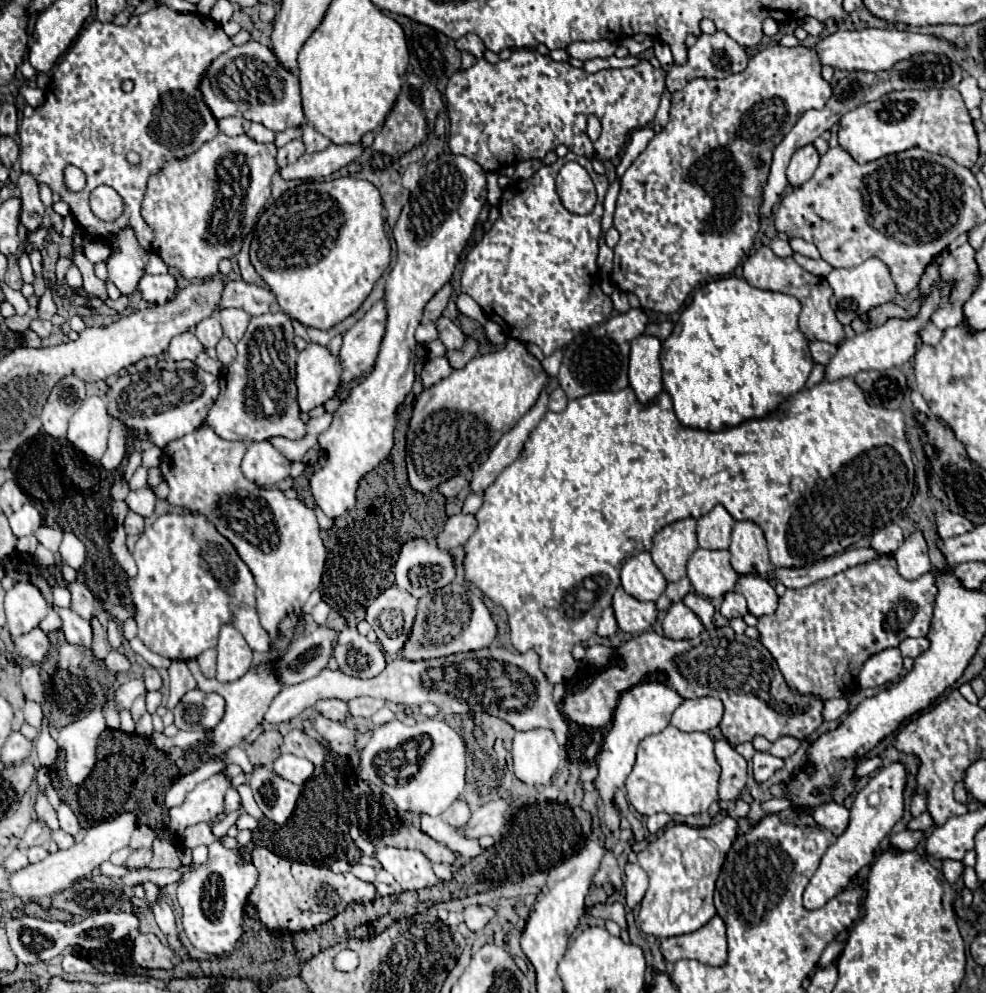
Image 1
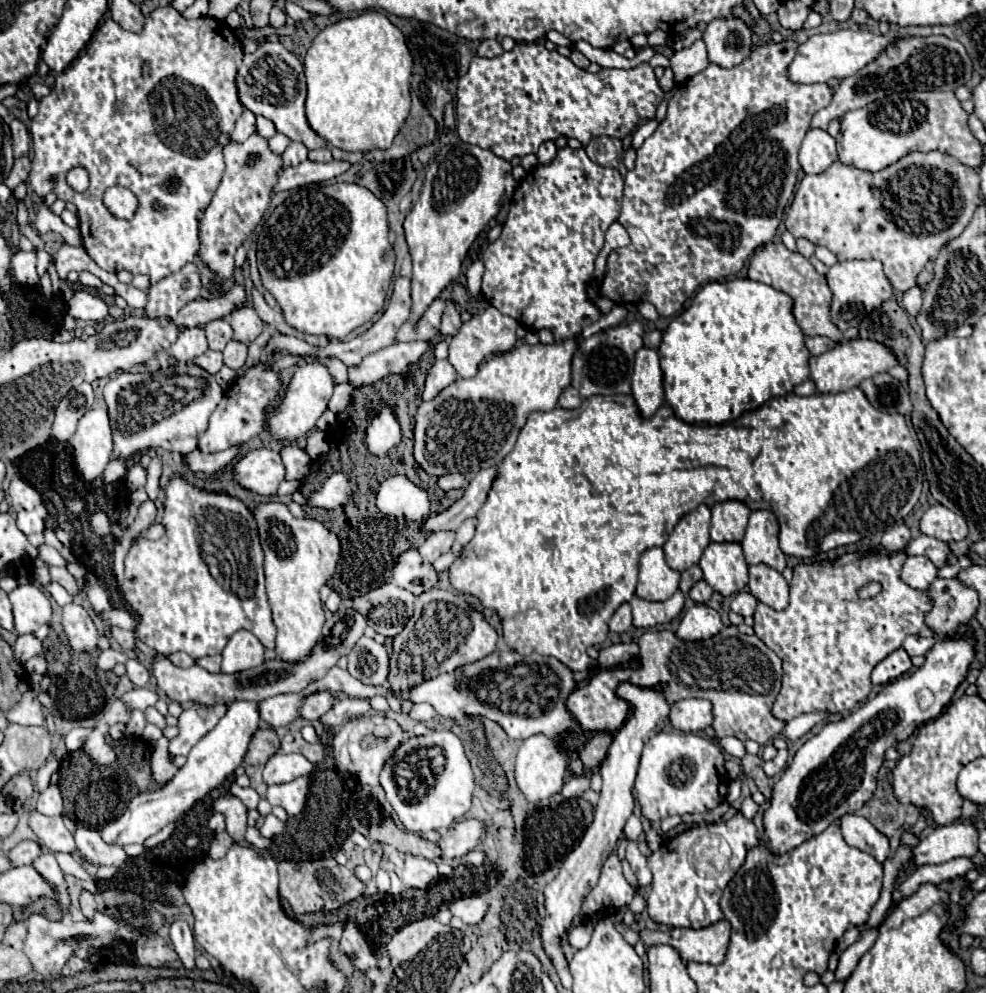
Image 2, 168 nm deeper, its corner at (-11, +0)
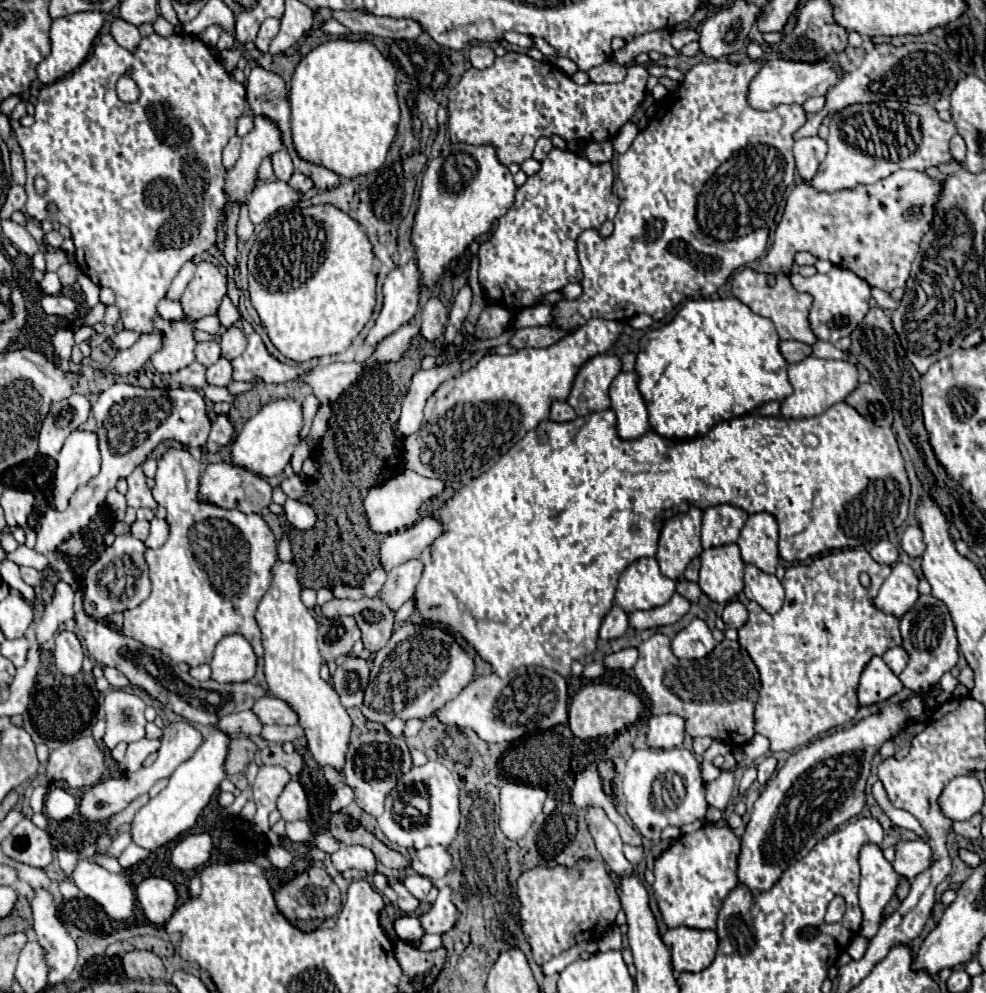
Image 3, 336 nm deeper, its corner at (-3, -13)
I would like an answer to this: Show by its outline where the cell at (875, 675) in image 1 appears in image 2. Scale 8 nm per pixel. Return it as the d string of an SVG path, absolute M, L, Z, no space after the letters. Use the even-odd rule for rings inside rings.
M896 649L894 653L890 653L886 659L882 659L874 671L872 671L872 683L880 685L880 683L888 683L892 679L898 679L900 675L912 671L912 661L908 657L908 653L904 649Z

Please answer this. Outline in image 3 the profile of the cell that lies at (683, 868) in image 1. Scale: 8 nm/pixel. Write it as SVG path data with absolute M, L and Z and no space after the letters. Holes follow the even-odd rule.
M708 824L692 834L682 834L654 864L654 898L668 928L688 926L698 930L714 930L716 914L722 900L738 886L736 862L740 838L730 826Z

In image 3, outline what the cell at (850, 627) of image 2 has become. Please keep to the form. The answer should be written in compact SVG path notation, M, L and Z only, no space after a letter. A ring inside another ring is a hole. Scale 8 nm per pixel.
M846 548L846 550L834 550L834 552L826 554L826 556L812 558L808 564L796 564L796 566L790 566L790 568L786 570L786 576L784 576L784 580L782 580L782 586L786 588L786 598L784 598L784 606L782 606L780 612L768 614L768 612L762 610L756 602L750 602L750 604L748 604L748 614L750 614L750 616L748 616L748 622L738 630L738 642L748 650L750 658L754 660L754 664L756 664L756 668L758 668L758 672L760 672L760 684L762 684L762 688L760 688L760 694L758 694L758 702L756 702L756 706L754 706L754 718L758 716L756 730L758 730L758 734L762 734L762 736L766 736L766 738L770 740L772 752L778 752L778 750L794 750L796 746L802 746L802 744L806 744L808 740L812 740L812 738L816 738L816 736L820 736L820 734L830 732L832 728L838 728L838 726L842 726L842 724L848 724L848 722L856 716L856 712L858 712L856 686L858 686L858 676L860 676L862 668L868 664L870 656L874 656L874 654L882 656L882 652L884 652L886 648L890 648L890 646L900 646L900 644L902 644L900 632L898 632L898 620L896 620L894 616L884 614L882 610L878 610L878 608L874 606L874 602L872 602L872 600L876 598L876 594L878 594L880 586L882 586L888 574L890 574L890 566L884 566L884 564L874 562L872 556L870 556L866 550L850 550L850 548ZM862 572L866 572L866 574L870 576L870 588L864 588L864 586L860 584L858 574L862 574Z

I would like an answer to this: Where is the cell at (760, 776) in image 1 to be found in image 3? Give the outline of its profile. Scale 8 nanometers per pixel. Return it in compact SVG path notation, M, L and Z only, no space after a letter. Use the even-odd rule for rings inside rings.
M766 756L764 760L758 762L758 782L760 784L766 784L766 780L772 776L774 768L776 768L776 758L774 756Z

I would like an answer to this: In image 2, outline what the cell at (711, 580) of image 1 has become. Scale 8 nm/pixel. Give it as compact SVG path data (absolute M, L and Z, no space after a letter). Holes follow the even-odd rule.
M710 543L698 565L704 581L724 597L736 595L748 585L748 565L740 543Z

